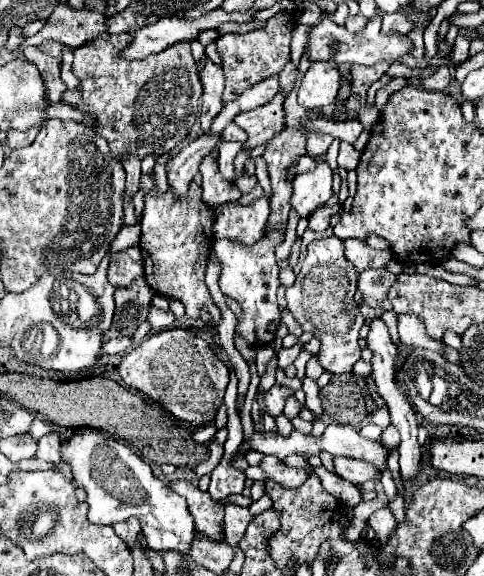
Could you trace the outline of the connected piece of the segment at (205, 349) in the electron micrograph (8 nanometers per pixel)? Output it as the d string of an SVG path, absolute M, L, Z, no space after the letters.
M167 329L145 337L119 365L125 385L161 403L173 417L185 423L203 425L215 419L229 383L229 367L213 353L207 341L185 329Z

